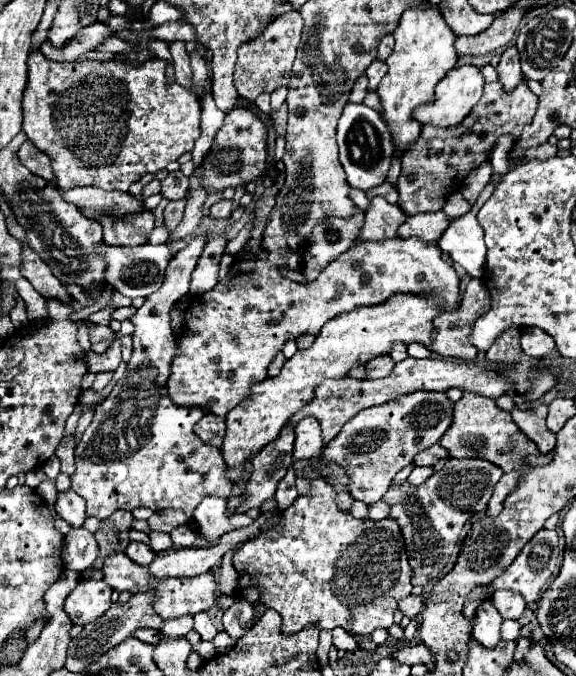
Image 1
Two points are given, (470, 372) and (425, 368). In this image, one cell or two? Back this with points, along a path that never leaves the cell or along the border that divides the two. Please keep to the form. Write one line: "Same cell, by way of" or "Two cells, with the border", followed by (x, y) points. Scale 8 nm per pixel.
Same cell, by way of (448, 374)

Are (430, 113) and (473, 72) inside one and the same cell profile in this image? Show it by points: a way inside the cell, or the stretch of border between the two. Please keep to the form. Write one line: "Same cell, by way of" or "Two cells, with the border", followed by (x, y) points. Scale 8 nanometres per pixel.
Same cell, by way of (433, 112), (457, 78)

